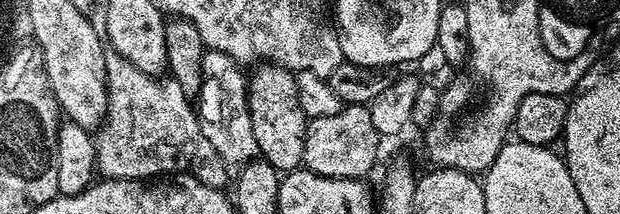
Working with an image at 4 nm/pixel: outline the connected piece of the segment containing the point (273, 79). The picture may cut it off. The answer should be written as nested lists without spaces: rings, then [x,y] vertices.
[[[262,64],[249,77],[248,104],[259,155],[279,173],[297,171],[304,159],[308,117],[299,104],[297,77],[277,65]]]

